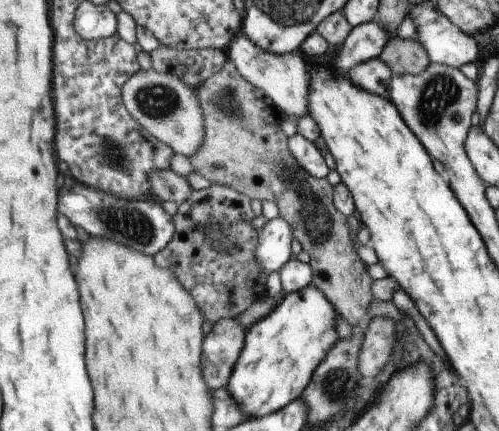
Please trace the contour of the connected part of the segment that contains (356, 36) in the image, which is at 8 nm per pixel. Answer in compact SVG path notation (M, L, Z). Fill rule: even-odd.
M375 19L351 27L337 58L331 65L333 73L339 77L346 77L351 66L378 57L388 39L389 34Z

